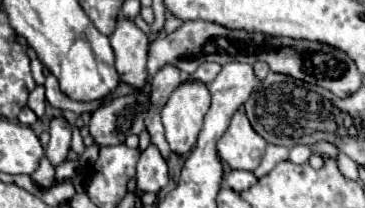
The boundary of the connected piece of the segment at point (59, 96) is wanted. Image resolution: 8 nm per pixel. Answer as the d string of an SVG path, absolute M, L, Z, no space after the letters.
M51 73L47 75L45 89L47 89L45 97L47 97L47 101L49 101L53 107L57 107L57 109L61 109L61 111L73 111L73 113L77 113L77 115L81 115L81 113L93 113L99 105L105 103L105 97L99 99L99 101L87 101L87 103L79 103L79 101L69 99L69 97L59 89L59 83L57 83L57 79L55 79Z

